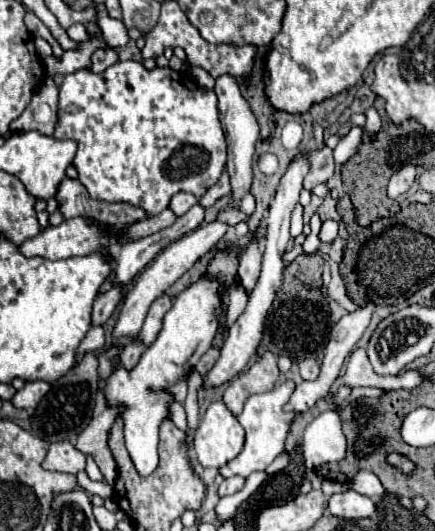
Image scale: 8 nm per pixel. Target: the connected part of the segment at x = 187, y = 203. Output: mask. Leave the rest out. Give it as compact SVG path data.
M176 193L174 197L172 197L172 201L170 201L170 209L180 217L180 215L184 215L194 203L196 203L198 199L192 195L192 193Z

